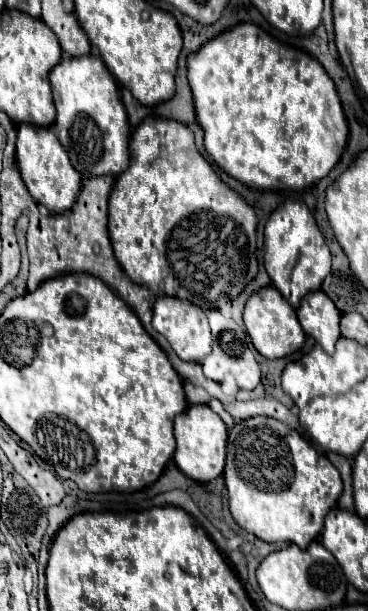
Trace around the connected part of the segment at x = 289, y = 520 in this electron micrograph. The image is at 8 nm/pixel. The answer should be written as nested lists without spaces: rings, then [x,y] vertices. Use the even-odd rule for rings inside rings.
[[[266,416],[242,420],[230,430],[224,482],[228,488],[230,514],[240,528],[268,544],[292,542],[300,548],[306,548],[322,532],[328,510],[336,506],[336,500],[342,494],[342,480],[332,462],[324,454],[318,454],[296,430]]]

